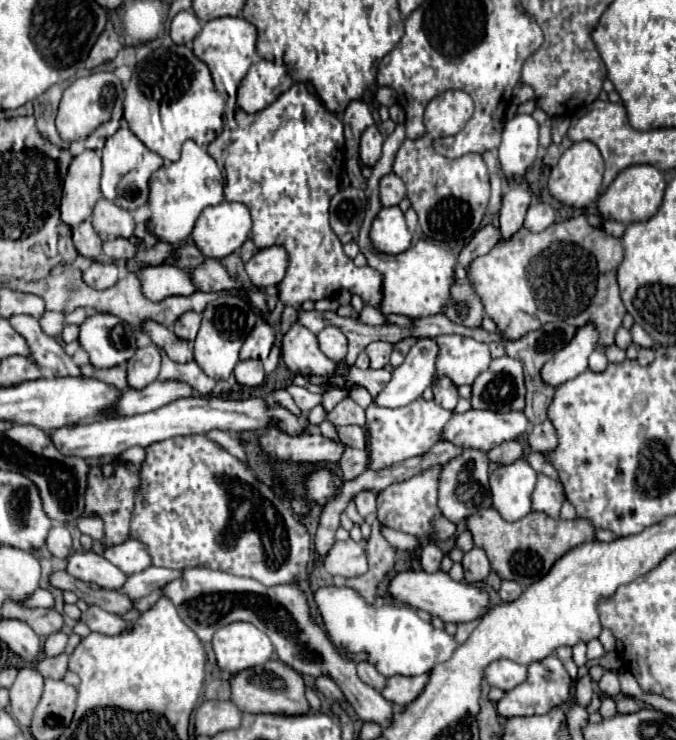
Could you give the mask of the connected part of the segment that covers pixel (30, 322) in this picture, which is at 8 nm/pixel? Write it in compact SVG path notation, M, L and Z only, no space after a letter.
M12 316L12 328L24 336L30 348L32 360L52 376L82 376L74 360L64 352L64 348L50 336L46 336L34 316Z

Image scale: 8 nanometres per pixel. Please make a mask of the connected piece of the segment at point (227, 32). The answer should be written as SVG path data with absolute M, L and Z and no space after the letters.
M226 16L226 18L216 18L216 20L206 22L202 26L200 34L194 38L194 54L204 64L208 64L212 78L214 78L214 86L224 96L228 106L236 106L234 104L236 88L242 82L242 78L246 76L246 72L256 56L257 34L254 24L250 24L242 16L234 16L234 18Z

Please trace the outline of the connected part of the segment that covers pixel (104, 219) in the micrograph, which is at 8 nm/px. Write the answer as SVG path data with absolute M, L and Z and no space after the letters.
M102 198L94 206L94 228L100 234L102 240L114 240L114 238L130 238L134 232L134 218L126 208L120 208L112 204L110 200Z

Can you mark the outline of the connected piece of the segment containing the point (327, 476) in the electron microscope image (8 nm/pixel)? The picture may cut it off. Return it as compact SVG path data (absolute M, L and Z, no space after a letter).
M318 470L318 472L310 474L308 484L306 484L306 492L314 502L326 504L330 498L334 498L334 492L340 486L340 482L342 482L342 478L336 472Z

